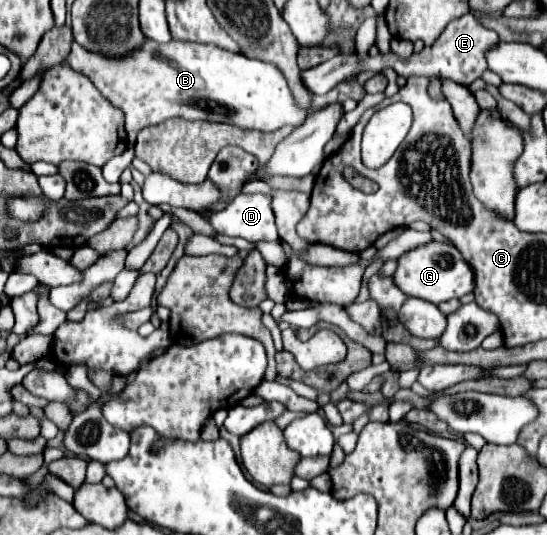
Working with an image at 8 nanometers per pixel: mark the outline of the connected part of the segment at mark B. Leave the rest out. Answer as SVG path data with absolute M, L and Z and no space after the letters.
M150 39L136 53L124 59L106 59L82 49L76 41L68 55L68 63L90 77L98 91L126 115L128 141L136 141L138 129L158 125L170 117L202 119L272 133L284 125L298 127L306 121L308 111L296 105L286 77L276 65L250 59L214 45L170 41L158 45Z

